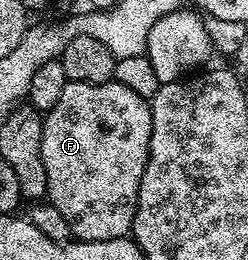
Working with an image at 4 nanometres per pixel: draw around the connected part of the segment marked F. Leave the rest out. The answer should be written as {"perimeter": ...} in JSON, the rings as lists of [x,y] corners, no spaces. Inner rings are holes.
{"perimeter":[[[116,81],[107,83],[68,82],[63,93],[59,93],[59,101],[55,101],[55,105],[50,111],[44,112],[41,128],[43,129],[43,169],[47,169],[47,199],[48,202],[55,205],[55,209],[59,209],[59,213],[63,213],[63,218],[67,221],[70,232],[82,243],[126,238],[133,229],[139,185],[143,181],[143,169],[147,169],[147,161],[149,160],[149,146],[151,145],[150,100],[139,97],[139,93],[131,93],[131,89],[127,89],[127,85]]]}

